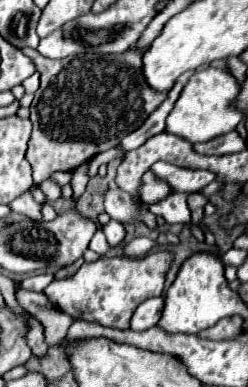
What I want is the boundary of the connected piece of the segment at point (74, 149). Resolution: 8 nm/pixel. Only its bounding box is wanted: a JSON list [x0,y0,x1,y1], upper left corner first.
[23,48,165,184]

